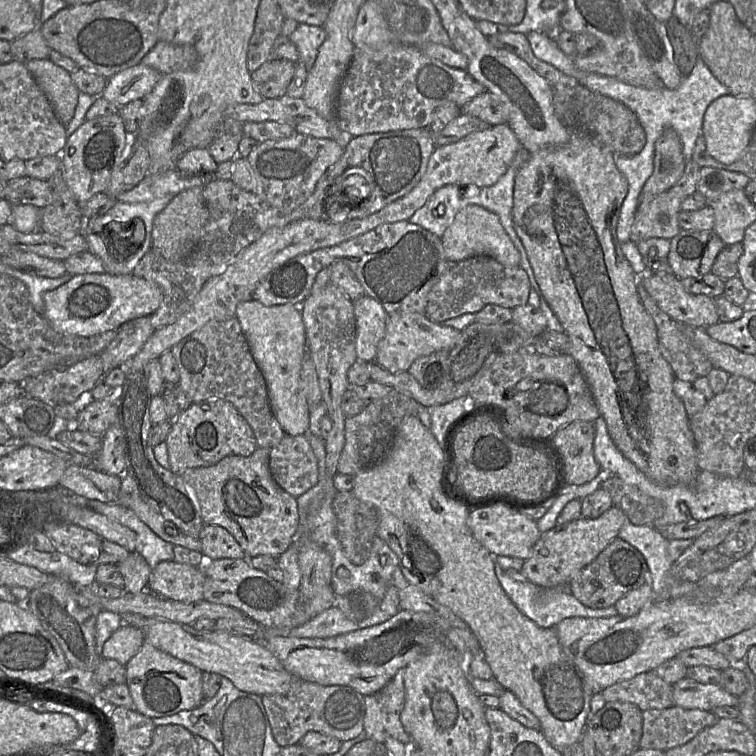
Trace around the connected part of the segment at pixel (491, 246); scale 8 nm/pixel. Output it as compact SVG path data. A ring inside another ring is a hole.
M468 205L459 210L441 241L449 262L487 255L509 267L519 266L520 263L519 252L504 230L498 215L479 205Z

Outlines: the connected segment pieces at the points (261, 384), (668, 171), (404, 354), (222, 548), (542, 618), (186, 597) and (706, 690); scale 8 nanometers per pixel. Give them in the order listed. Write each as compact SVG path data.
M236 316L208 322L174 345L171 352L179 369L178 385L191 403L210 398L230 402L251 427L258 447L271 449L286 436L271 410L265 378L253 359Z
M673 128L664 129L655 142L653 173L639 195L638 205L671 189L680 180L686 163L678 133Z
M424 313L388 315L385 335L378 344L375 362L391 373L408 371L417 358L454 346L459 335L459 330L433 322Z
M205 524L200 532L202 555L206 561L223 558L246 559L246 554L235 538L223 527Z
M495 562L495 574L504 589L506 595L513 604L530 620L541 628L553 628L566 618L604 618L617 616L619 613L615 607L604 609L592 609L583 605L571 592L570 589L540 588L524 578L512 578Z
M162 561L152 569L148 590L162 598L195 603L203 599L203 567Z
M684 677L673 686L673 702L685 709L711 711L719 706L736 707L739 697L730 694L721 685L702 684Z

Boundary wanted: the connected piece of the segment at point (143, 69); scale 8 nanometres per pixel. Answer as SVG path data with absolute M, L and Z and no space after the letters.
M140 63L109 78L101 95L117 107L123 107L135 100L143 100L161 77L160 72Z

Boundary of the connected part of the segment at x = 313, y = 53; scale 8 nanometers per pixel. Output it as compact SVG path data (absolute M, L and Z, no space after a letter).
M299 23L290 39L299 53L299 61L309 71L318 56L320 46L326 39L326 31L322 26Z

